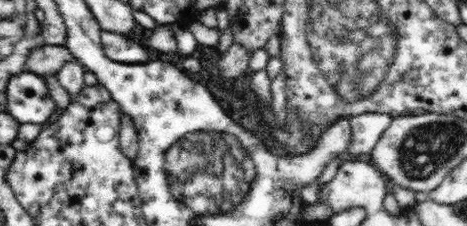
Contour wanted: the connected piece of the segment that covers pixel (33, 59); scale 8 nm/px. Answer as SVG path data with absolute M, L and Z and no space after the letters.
M44 45L37 47L29 53L29 57L25 60L24 69L28 73L45 75L57 74L60 67L64 63L73 59L73 55L65 46L58 47L57 45Z

